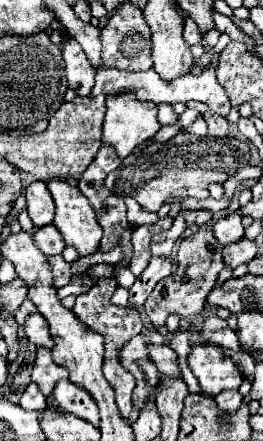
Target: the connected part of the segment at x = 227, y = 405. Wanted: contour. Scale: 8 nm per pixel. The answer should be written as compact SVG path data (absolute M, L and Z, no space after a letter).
M222 391L220 395L214 397L218 409L222 409L224 413L236 413L242 405L242 395L238 391Z

